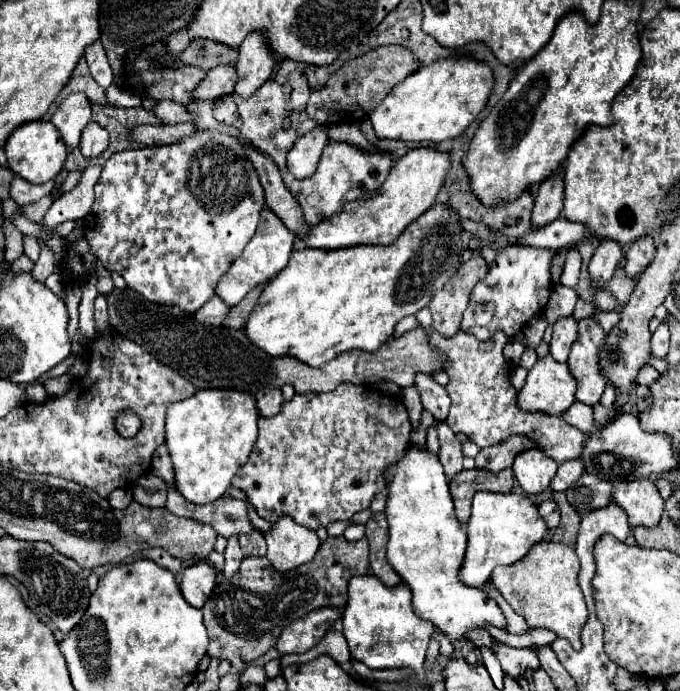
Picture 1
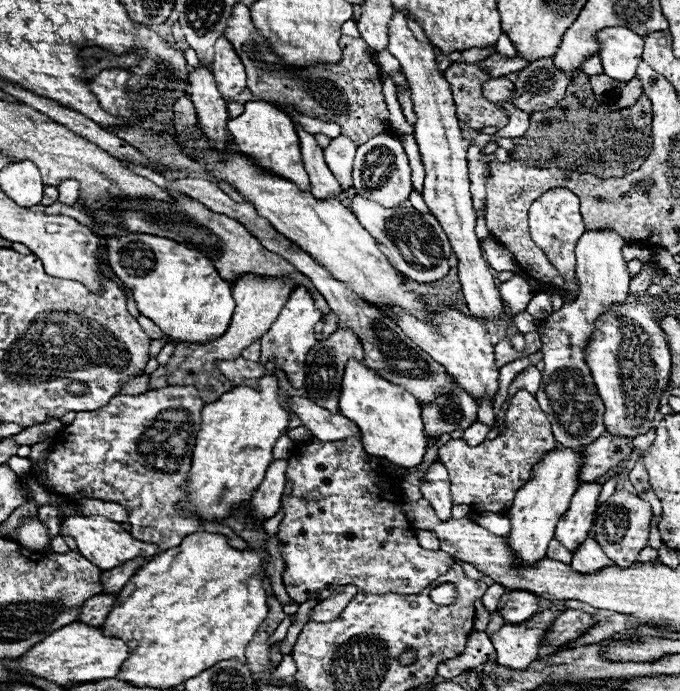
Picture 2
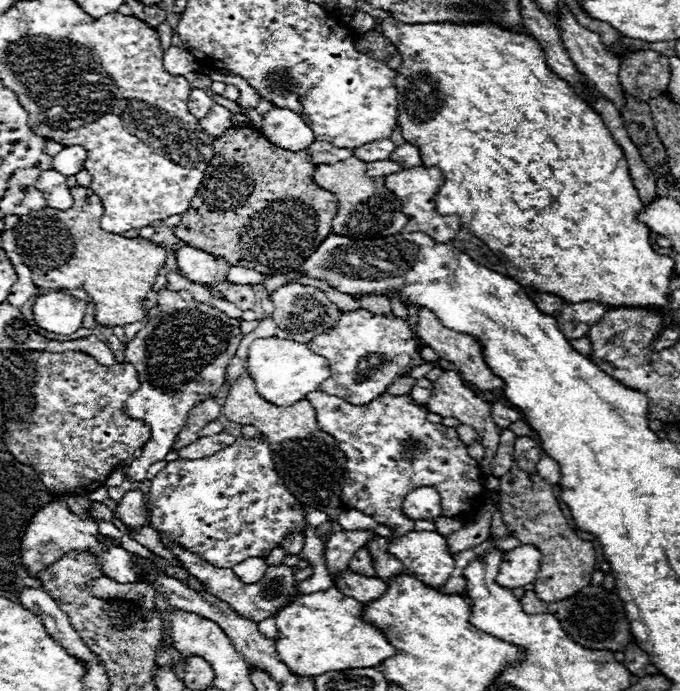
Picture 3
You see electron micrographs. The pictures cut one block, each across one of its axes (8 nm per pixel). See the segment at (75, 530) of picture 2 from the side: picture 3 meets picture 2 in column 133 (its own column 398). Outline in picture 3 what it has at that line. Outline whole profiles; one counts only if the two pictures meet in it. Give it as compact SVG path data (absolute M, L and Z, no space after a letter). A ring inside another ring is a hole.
M408 532L406 536L400 538L392 538L388 544L388 552L392 556L398 556L398 560L402 560L404 568L408 570L408 574L412 574L416 580L424 582L430 588L438 588L442 586L454 570L454 558L446 546L446 538L440 536L438 532Z

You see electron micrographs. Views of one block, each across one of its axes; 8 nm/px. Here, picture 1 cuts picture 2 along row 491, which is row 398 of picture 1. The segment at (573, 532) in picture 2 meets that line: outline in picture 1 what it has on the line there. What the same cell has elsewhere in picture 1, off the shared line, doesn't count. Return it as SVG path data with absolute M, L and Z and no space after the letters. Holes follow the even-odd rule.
M586 318L578 322L578 338L572 344L568 366L578 380L576 400L584 404L598 404L606 386L606 378L600 366L600 346L604 344L606 332L600 328L598 320Z

